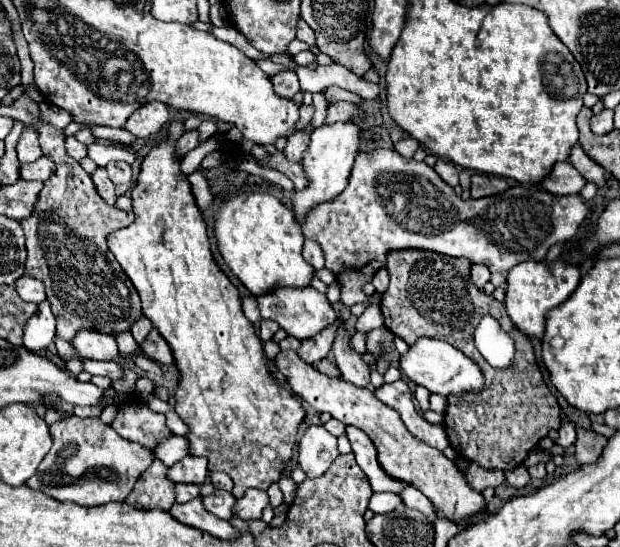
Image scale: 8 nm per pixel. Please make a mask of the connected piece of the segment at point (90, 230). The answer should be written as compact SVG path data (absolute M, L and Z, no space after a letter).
M43 126L43 130L39 130L41 150L57 164L57 174L45 182L31 216L19 222L27 238L25 274L45 284L59 338L71 342L79 330L117 336L131 330L133 322L139 320L141 300L107 248L105 238L111 230L129 226L133 214L103 202L91 176L65 152L63 140L63 130L55 130L53 126Z

